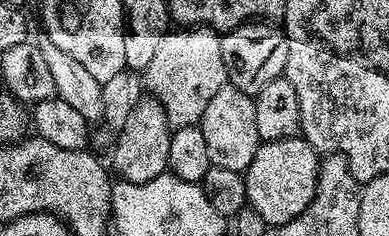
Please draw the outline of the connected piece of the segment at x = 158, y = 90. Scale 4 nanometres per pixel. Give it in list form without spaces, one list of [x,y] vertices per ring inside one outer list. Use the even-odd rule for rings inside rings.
[[[209,27],[171,29],[166,32],[164,41],[156,48],[152,61],[148,61],[144,78],[151,96],[164,105],[171,128],[193,127],[201,124],[208,101],[221,87],[227,86],[224,56],[220,50],[222,35]]]

